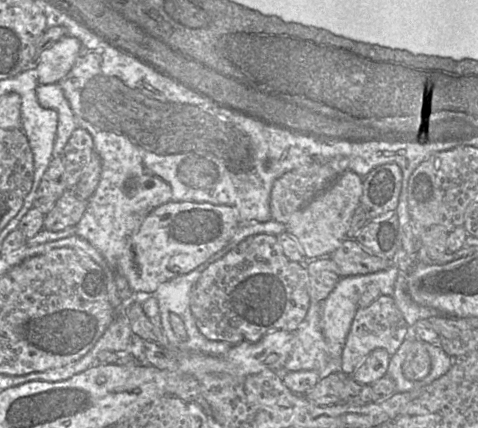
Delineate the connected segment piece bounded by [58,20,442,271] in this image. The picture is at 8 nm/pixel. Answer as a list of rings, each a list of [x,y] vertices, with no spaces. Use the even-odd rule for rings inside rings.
[[[71,20],[69,26],[67,27],[66,25],[59,25],[60,27],[63,27],[66,29],[68,35],[70,35],[71,37],[76,38],[79,42],[80,42],[80,50],[78,53],[78,56],[76,58],[76,61],[73,65],[73,67],[71,68],[71,70],[69,71],[69,73],[58,83],[60,85],[60,87],[63,90],[64,96],[67,99],[72,112],[75,116],[75,120],[77,122],[78,128],[82,128],[85,129],[92,137],[93,139],[93,143],[94,143],[94,151],[100,156],[101,161],[102,161],[102,172],[101,172],[101,178],[99,181],[99,184],[95,190],[95,192],[93,193],[93,195],[88,199],[87,201],[87,207],[86,210],[81,218],[81,220],[78,222],[78,224],[76,225],[76,232],[75,235],[87,240],[93,247],[95,247],[99,253],[104,257],[104,259],[107,261],[108,265],[110,268],[112,268],[113,270],[116,271],[116,265],[118,262],[118,259],[120,258],[124,248],[126,247],[129,239],[137,233],[137,231],[139,230],[141,224],[143,223],[144,219],[157,207],[168,203],[168,202],[184,202],[184,201],[190,201],[190,202],[198,202],[198,203],[203,203],[203,202],[207,202],[207,203],[211,203],[214,205],[227,205],[227,206],[231,206],[238,215],[238,220],[240,221],[241,224],[243,223],[259,223],[259,222],[267,222],[269,220],[271,220],[271,213],[270,213],[270,193],[271,193],[271,189],[273,186],[273,183],[275,182],[276,179],[278,179],[279,177],[281,177],[283,174],[304,167],[304,166],[311,166],[313,164],[318,164],[318,163],[325,163],[329,160],[332,160],[336,157],[346,157],[349,159],[349,165],[348,165],[348,170],[351,170],[355,173],[357,173],[359,176],[365,176],[367,175],[372,169],[374,169],[375,167],[379,166],[379,165],[383,165],[383,164],[389,164],[389,163],[395,163],[397,164],[403,172],[403,185],[407,185],[408,184],[408,179],[411,175],[411,173],[414,171],[414,169],[425,159],[427,159],[430,155],[435,154],[436,153],[436,144],[442,144],[442,143],[416,143],[416,142],[410,142],[410,141],[402,141],[402,140],[370,140],[369,142],[364,142],[366,143],[381,143],[381,144],[387,144],[387,147],[375,147],[373,146],[373,148],[368,147],[368,146],[364,146],[361,149],[357,148],[357,144],[355,141],[345,141],[345,140],[337,140],[337,139],[329,139],[329,138],[323,138],[323,137],[318,137],[318,136],[314,136],[314,135],[309,135],[309,134],[302,134],[299,132],[295,132],[292,131],[290,129],[287,128],[283,128],[280,126],[276,126],[276,125],[272,125],[269,123],[266,123],[264,121],[261,121],[259,119],[253,118],[249,115],[234,111],[228,107],[219,105],[217,103],[215,103],[214,101],[212,101],[211,99],[209,99],[208,97],[190,89],[189,87],[181,84],[180,82],[174,80],[173,78],[167,76],[166,74],[162,73],[161,71],[157,70],[156,68],[154,68],[153,66],[137,59],[136,57],[129,55],[121,50],[119,50],[118,48],[112,46],[111,44],[109,44],[108,42],[106,42],[105,40],[103,40],[101,37],[99,37],[97,34],[95,34],[94,32],[92,32],[91,30],[89,30],[88,28],[86,28],[85,26],[75,22],[74,20]],[[131,177],[136,177],[139,178],[140,180],[140,187],[137,190],[135,195],[131,195],[128,190],[126,189],[126,181],[127,179],[131,178]]]

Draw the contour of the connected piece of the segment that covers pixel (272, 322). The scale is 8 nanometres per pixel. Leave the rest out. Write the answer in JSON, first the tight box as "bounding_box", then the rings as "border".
{"bounding_box":[190,234,310,345],"border":[[[256,234],[247,237],[221,259],[211,264],[201,273],[199,279],[193,286],[190,299],[191,313],[194,317],[198,330],[209,340],[226,341],[232,345],[239,344],[243,341],[258,342],[266,334],[278,330],[294,332],[305,318],[309,305],[310,297],[307,291],[306,265],[289,260],[284,255],[282,247],[278,243],[276,236],[267,234]]]}

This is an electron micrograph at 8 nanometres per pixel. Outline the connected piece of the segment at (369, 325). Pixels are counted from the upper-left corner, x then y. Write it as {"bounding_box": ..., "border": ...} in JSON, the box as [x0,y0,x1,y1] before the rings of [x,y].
{"bounding_box":[340,295,409,376],"border":[[[380,295],[370,305],[359,307],[343,347],[340,370],[351,376],[363,359],[377,348],[385,349],[390,355],[394,355],[405,340],[409,327],[403,313],[390,295]]]}

